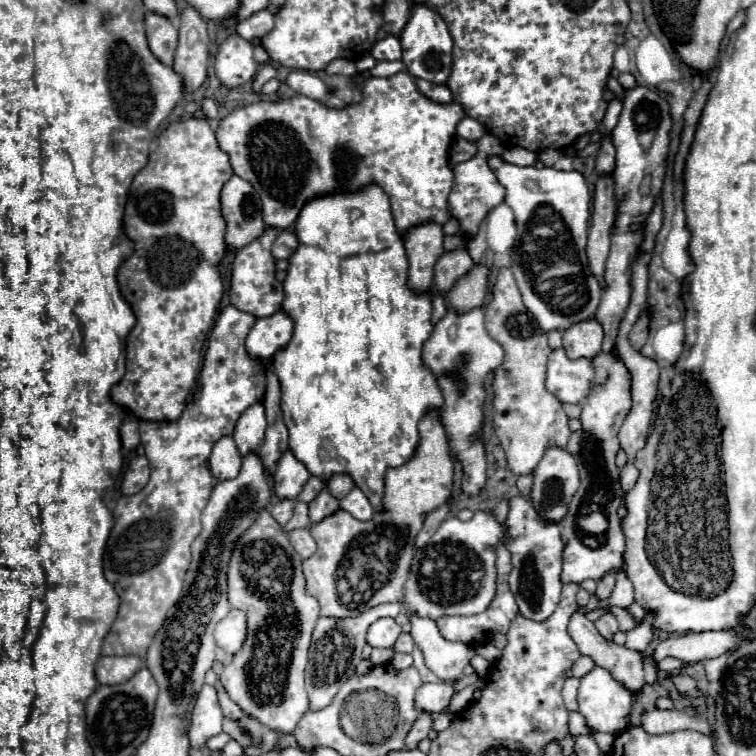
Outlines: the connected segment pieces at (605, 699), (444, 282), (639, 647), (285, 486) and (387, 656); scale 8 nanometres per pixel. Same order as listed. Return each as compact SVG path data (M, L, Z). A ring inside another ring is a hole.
M595 667L585 677L581 677L577 703L579 703L579 713L585 717L585 723L591 729L591 735L595 735L595 733L619 735L621 731L625 731L631 725L629 715L631 715L633 697L625 687L621 687L613 679L613 675L609 671L603 671L603 667Z
M465 249L443 253L443 257L435 263L435 287L439 293L449 293L453 285L465 277L473 269L473 259Z
M647 613L643 623L631 631L625 633L627 635L627 641L625 641L625 647L627 649L633 649L633 651L645 651L649 641L653 639L653 615Z
M285 451L281 461L277 463L277 471L273 475L273 491L279 499L297 499L303 485L309 479L309 471L303 463L299 463L291 451Z
M373 649L369 661L371 661L373 665L383 665L383 663L389 663L389 661L393 659L393 655L395 655L393 649Z

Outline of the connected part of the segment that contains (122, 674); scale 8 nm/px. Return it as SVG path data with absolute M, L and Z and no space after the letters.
M101 657L95 665L95 677L99 685L119 685L143 667L145 659L141 657Z

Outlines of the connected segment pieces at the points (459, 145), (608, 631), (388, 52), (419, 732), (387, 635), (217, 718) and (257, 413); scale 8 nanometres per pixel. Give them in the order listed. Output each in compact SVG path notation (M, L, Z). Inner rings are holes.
M457 135L457 137L453 139L453 145L451 145L449 166L453 168L457 163L461 163L461 161L469 161L469 159L475 157L475 155L477 155L477 145Z
M605 613L597 623L595 623L597 631L605 637L605 639L613 639L613 635L619 631L619 625L617 625L617 619L611 615L611 613Z
M389 35L375 43L375 47L371 49L371 55L377 61L397 61L397 59L401 59L401 43L397 37Z
M423 713L423 715L415 721L413 729L411 729L409 735L407 735L407 749L417 749L419 741L423 741L423 739L427 737L427 733L431 731L431 725L433 725L431 715L429 715L429 713Z
M383 617L383 619L377 619L369 627L367 643L371 647L393 647L399 633L401 633L401 627L397 625L397 621L391 619L391 617Z
M205 685L195 701L191 729L189 729L189 741L193 749L199 749L207 743L209 737L221 733L223 713L217 703L217 691L211 685Z
M255 403L249 409L243 411L243 415L239 417L235 431L233 431L233 439L237 443L237 451L245 457L247 453L255 453L259 449L259 445L265 439L265 407L263 403Z

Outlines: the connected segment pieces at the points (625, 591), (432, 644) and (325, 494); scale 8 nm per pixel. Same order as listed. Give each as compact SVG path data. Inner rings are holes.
M625 567L619 569L617 575L617 585L613 589L613 595L607 601L601 601L601 607L609 607L609 605L617 605L617 607L629 607L633 603L633 587L629 583L629 579L625 577Z
M407 611L411 623L411 637L423 651L425 665L443 681L455 681L463 677L465 665L475 657L475 649L465 643L453 643L441 637L437 623L429 617L419 617Z
M327 487L309 503L309 519L311 525L317 525L319 521L323 521L329 515L335 515L339 511L339 501L331 499Z

